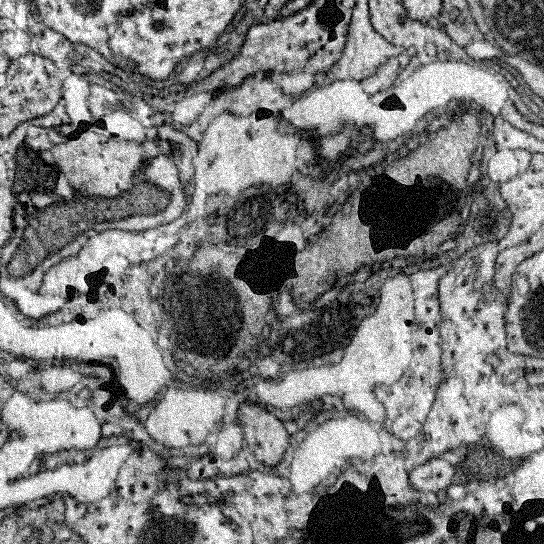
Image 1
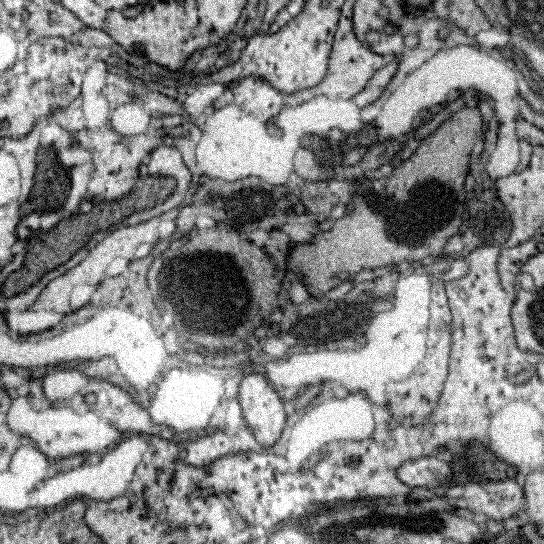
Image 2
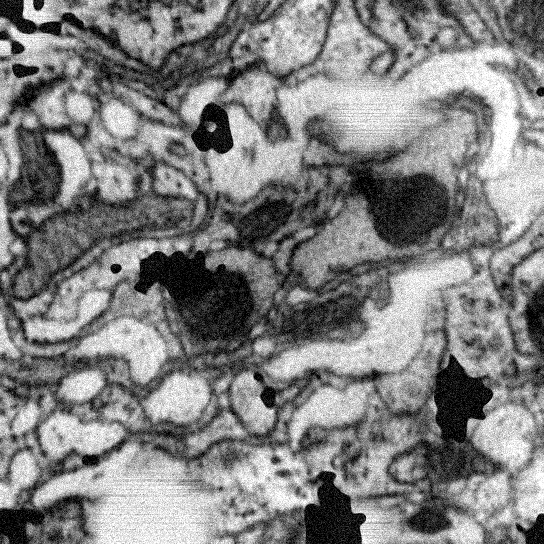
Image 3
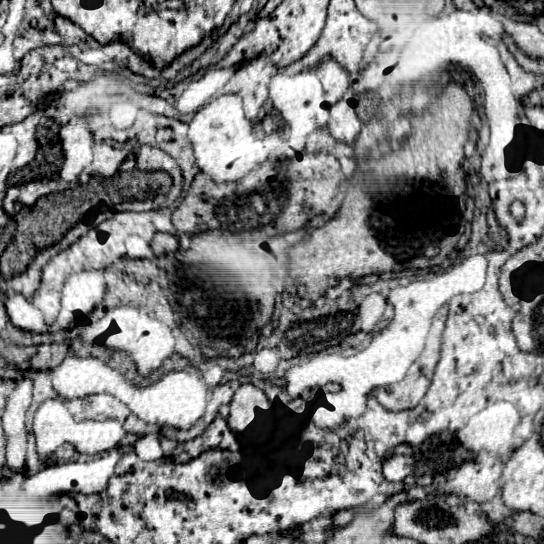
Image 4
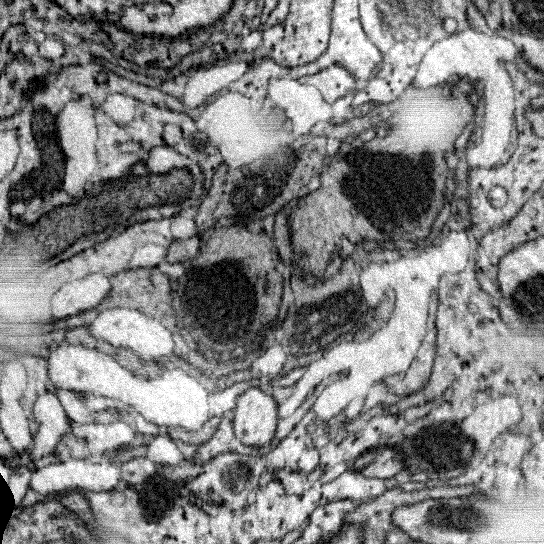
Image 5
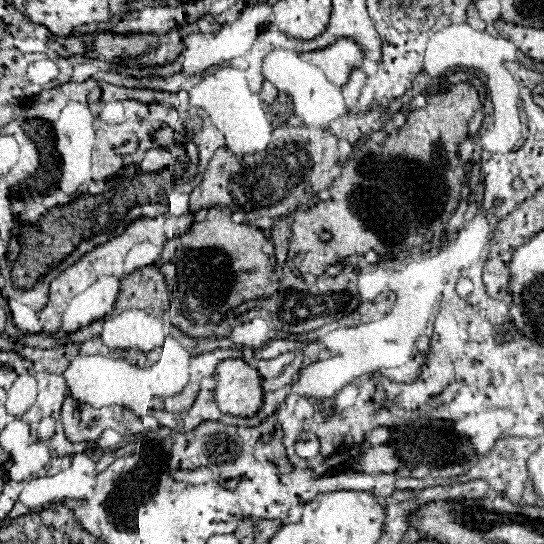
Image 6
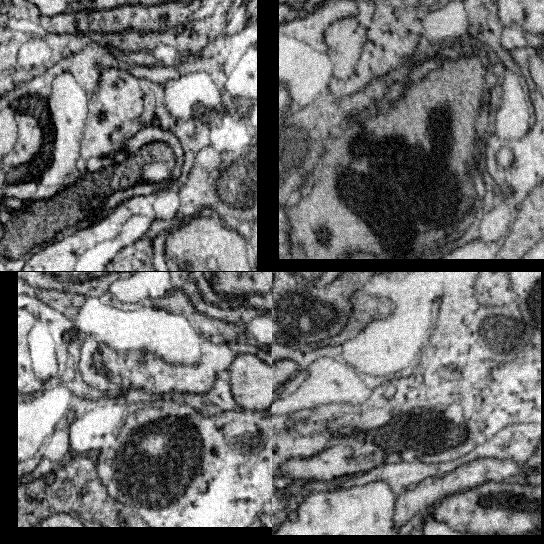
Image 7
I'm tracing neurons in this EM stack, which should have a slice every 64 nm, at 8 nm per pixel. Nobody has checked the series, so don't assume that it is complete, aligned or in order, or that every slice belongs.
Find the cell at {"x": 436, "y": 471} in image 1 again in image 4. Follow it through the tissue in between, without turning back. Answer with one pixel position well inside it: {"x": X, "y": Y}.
{"x": 397, "y": 468}

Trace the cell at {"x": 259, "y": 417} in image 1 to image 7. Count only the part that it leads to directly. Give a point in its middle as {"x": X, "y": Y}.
{"x": 256, "y": 386}

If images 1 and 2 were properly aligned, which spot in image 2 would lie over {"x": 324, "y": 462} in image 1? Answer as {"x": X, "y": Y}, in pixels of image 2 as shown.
{"x": 317, "y": 446}

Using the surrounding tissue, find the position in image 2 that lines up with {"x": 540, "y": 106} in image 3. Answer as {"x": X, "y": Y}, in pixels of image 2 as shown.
{"x": 542, "y": 94}

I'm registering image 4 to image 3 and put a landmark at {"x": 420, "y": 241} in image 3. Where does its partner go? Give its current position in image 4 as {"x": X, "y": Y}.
{"x": 429, "y": 254}

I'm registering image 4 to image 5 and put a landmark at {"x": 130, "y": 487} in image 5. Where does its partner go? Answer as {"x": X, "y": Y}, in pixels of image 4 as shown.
{"x": 114, "y": 482}

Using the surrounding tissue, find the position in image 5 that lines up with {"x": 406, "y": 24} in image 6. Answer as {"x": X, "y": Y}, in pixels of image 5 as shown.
{"x": 403, "y": 35}

